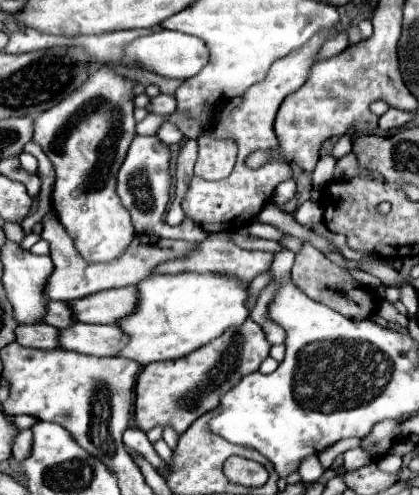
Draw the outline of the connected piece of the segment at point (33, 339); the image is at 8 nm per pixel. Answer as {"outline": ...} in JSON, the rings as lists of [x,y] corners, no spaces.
{"outline":[[[18,325],[18,343],[24,347],[34,347],[34,349],[56,349],[58,347],[58,329],[52,325]]]}

